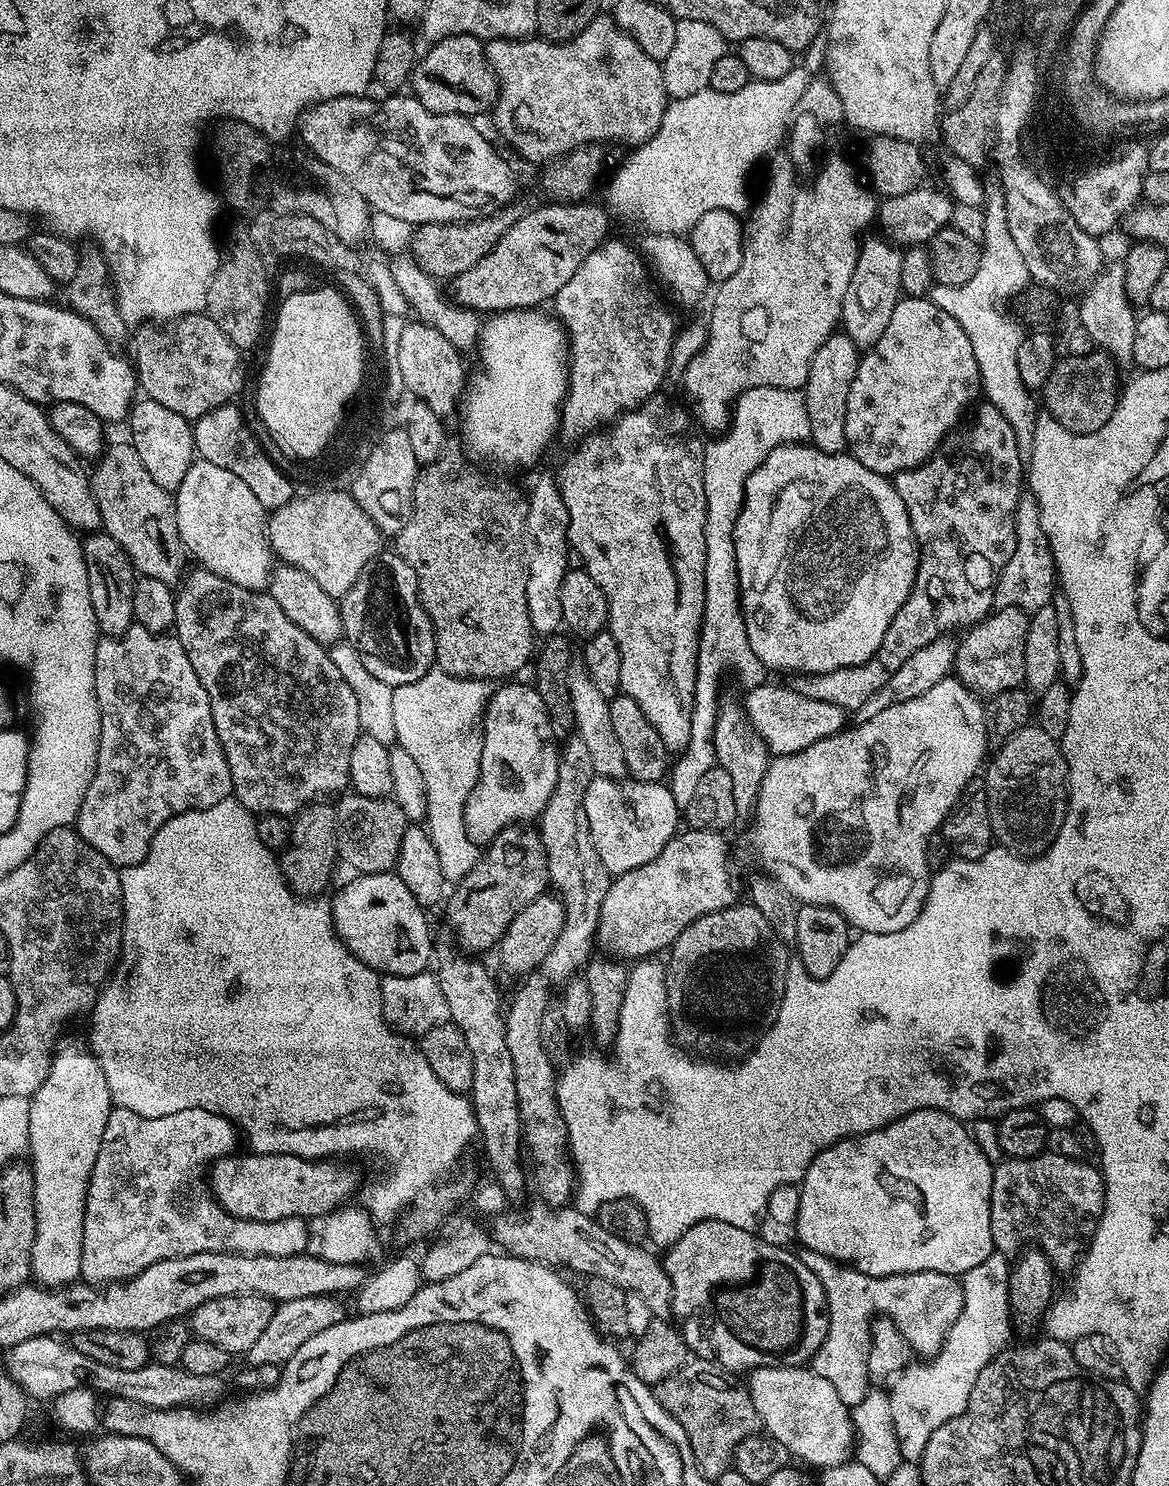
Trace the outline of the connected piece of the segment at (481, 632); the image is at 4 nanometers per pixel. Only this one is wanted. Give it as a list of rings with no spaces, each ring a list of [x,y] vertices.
[[[453,438],[447,441],[444,455],[438,457],[433,464],[425,464],[416,473],[414,482],[414,494],[412,495],[412,513],[402,526],[400,533],[394,537],[394,551],[403,558],[414,570],[418,578],[418,590],[420,591],[420,604],[426,610],[426,614],[432,623],[432,629],[436,635],[436,664],[439,671],[451,676],[466,676],[470,680],[499,681],[499,676],[512,678],[519,668],[526,669],[534,656],[534,633],[530,626],[530,616],[526,610],[526,578],[528,577],[528,561],[526,559],[526,533],[528,531],[528,502],[529,497],[524,496],[516,488],[511,488],[504,480],[491,480],[484,472],[479,472],[473,461],[466,455],[459,439]]]

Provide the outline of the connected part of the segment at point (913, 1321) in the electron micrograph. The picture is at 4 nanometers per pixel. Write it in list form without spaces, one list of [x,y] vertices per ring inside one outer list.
[[[804,1248],[799,1253],[799,1258],[806,1266],[806,1270],[814,1273],[818,1282],[822,1282],[822,1290],[826,1294],[828,1303],[828,1333],[822,1346],[818,1346],[818,1350],[812,1355],[810,1367],[818,1374],[818,1378],[826,1378],[826,1382],[834,1386],[838,1398],[842,1398],[842,1402],[850,1410],[855,1408],[858,1402],[862,1402],[862,1398],[870,1390],[868,1355],[870,1354],[872,1322],[875,1317],[889,1316],[898,1326],[902,1338],[906,1338],[909,1349],[915,1355],[916,1352],[920,1355],[917,1357],[931,1358],[936,1356],[938,1350],[944,1345],[944,1335],[948,1333],[950,1326],[954,1326],[964,1305],[965,1287],[955,1276],[937,1272],[911,1272],[901,1276],[867,1276],[857,1268],[841,1264],[809,1248]]]

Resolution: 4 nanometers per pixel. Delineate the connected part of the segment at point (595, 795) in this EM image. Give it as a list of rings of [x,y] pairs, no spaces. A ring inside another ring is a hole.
[[[596,776],[586,786],[584,809],[594,850],[598,850],[602,866],[613,877],[638,870],[638,866],[658,858],[682,824],[682,810],[674,802],[671,787],[664,782],[647,784],[645,780],[608,780]]]

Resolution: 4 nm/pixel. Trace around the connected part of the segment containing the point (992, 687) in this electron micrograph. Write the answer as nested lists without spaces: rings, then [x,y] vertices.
[[[1002,608],[967,629],[956,646],[955,679],[961,680],[981,698],[991,698],[1002,690],[1021,687],[1026,670],[1028,617],[1029,613],[1022,609]]]

